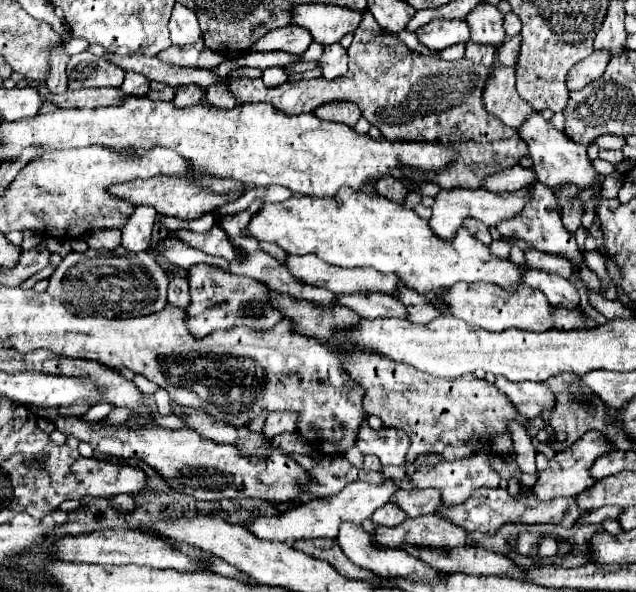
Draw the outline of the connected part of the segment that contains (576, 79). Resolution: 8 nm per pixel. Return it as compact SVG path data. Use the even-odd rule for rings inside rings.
M593 52L585 60L577 62L567 74L569 92L581 90L585 84L597 80L597 76L605 72L605 66L607 66L607 56L603 56L603 52Z

